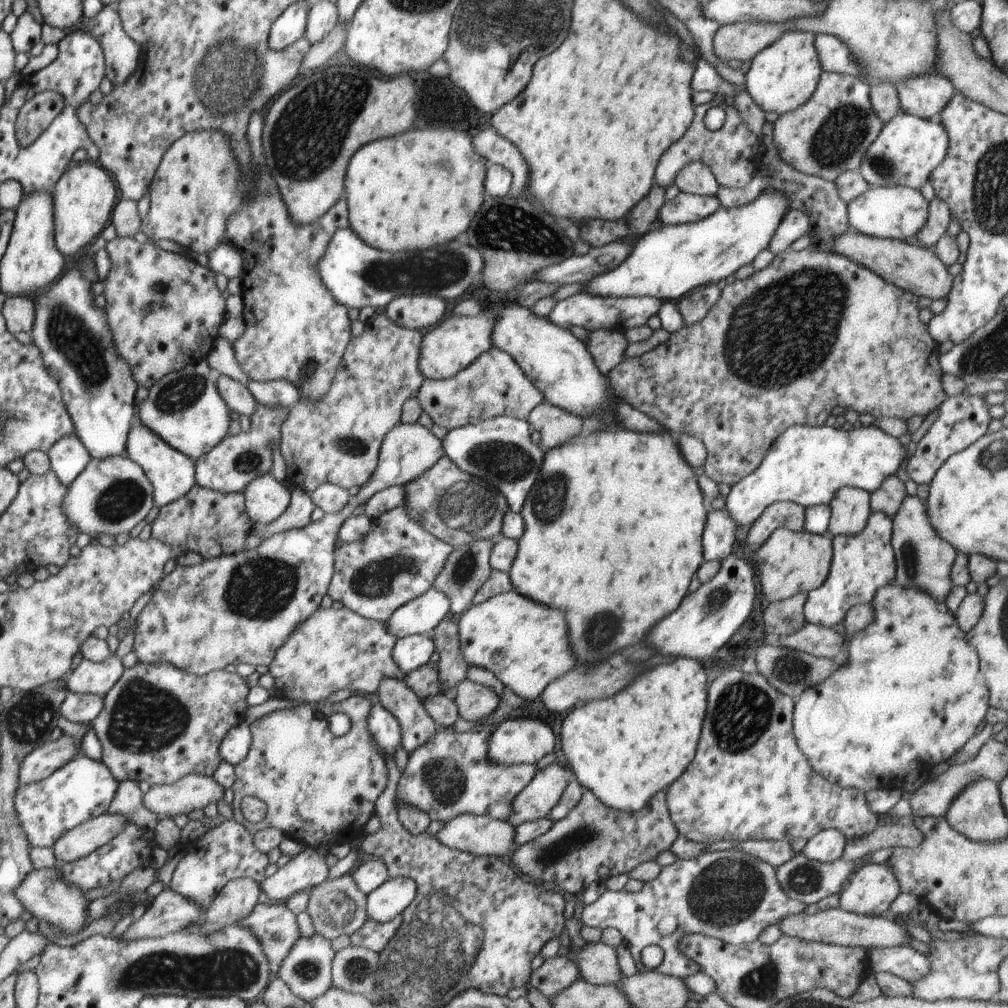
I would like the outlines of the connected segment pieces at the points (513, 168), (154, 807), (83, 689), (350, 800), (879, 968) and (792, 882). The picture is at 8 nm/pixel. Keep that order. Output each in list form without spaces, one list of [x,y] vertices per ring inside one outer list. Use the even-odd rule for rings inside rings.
[[[493,128],[482,130],[471,139],[476,152],[486,158],[488,166],[502,165],[512,173],[514,179],[509,196],[515,199],[530,199],[530,194],[526,192],[526,186],[528,186],[526,178],[530,170],[516,145],[500,136]]]
[[[204,774],[187,775],[170,784],[151,786],[150,790],[143,796],[143,803],[146,809],[156,813],[159,818],[174,817],[177,814],[190,814],[194,810],[202,810],[212,802],[218,802],[224,796],[226,788],[214,777]]]
[[[111,655],[101,663],[82,662],[74,668],[66,680],[66,689],[72,693],[90,693],[101,697],[114,686],[124,672],[122,659]]]
[[[360,694],[331,703],[308,704],[275,710],[249,724],[251,745],[248,754],[235,765],[236,780],[231,787],[234,800],[231,803],[234,820],[245,825],[253,834],[265,828],[277,828],[284,836],[296,840],[303,848],[330,849],[332,845],[354,842],[358,839],[366,823],[374,815],[376,801],[388,782],[388,769],[380,752],[376,749],[373,736],[368,728],[368,714],[372,703]],[[338,712],[346,714],[351,723],[349,732],[335,736],[329,728],[328,718]],[[245,796],[254,796],[266,804],[264,820],[252,823],[242,814],[240,806]]]
[[[910,946],[872,948],[868,953],[872,972],[892,973],[910,983],[930,972],[928,958]]]
[[[891,848],[881,849],[868,856],[859,858],[858,860],[834,860],[834,862],[818,862],[818,860],[810,860],[804,853],[793,856],[792,860],[788,860],[779,867],[776,867],[776,880],[779,880],[780,888],[783,888],[784,894],[795,901],[800,901],[802,904],[811,905],[817,904],[826,896],[840,894],[846,886],[845,882],[852,878],[858,870],[868,864],[886,862],[895,850]]]

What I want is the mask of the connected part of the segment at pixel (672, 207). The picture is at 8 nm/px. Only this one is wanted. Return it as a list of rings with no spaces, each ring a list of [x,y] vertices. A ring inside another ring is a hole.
[[[680,192],[674,199],[665,201],[657,214],[662,225],[690,224],[716,212],[721,207],[717,196]]]

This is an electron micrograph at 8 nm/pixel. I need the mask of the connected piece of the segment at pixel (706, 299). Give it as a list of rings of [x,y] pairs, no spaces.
[[[716,283],[694,290],[692,294],[683,296],[677,304],[678,312],[684,318],[685,326],[694,326],[696,322],[704,320],[704,316],[720,298],[721,290]]]

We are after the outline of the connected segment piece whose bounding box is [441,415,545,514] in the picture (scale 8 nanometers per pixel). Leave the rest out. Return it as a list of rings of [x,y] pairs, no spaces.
[[[504,415],[448,430],[441,441],[444,455],[462,472],[483,478],[494,488],[498,488],[506,498],[509,510],[518,514],[540,474],[544,460],[545,450],[540,444],[532,442],[532,433],[526,419]]]

